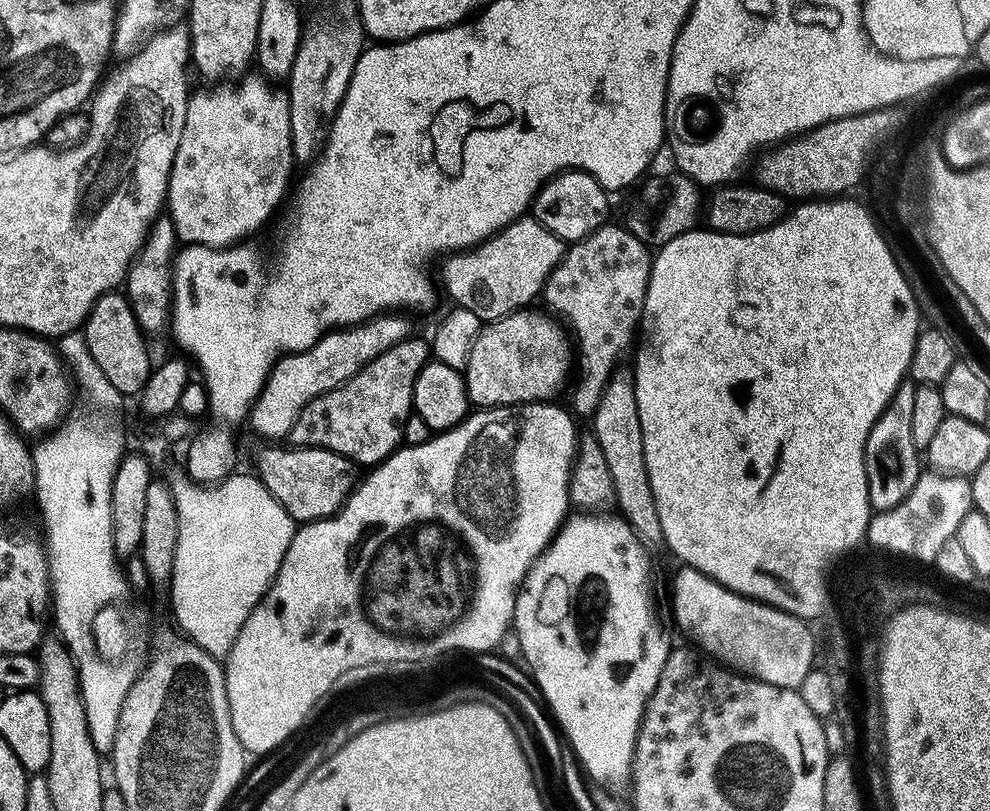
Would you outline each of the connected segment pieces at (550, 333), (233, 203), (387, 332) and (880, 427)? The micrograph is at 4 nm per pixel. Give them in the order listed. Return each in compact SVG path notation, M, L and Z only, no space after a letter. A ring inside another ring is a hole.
M532 311L511 312L509 316L487 321L481 327L470 346L469 360L462 369L469 405L483 410L532 406L557 399L555 396L564 379L567 376L569 379L574 368L573 361L568 361L570 336L551 315Z
M248 75L235 82L204 86L208 88L189 95L186 126L174 154L166 201L175 235L185 245L226 248L241 243L267 222L292 176L287 91L279 92L263 75Z
M381 314L373 316L372 319L364 321L362 324L354 324L339 330L325 332L324 336L314 342L314 346L310 346L304 352L290 352L280 357L276 361L276 365L272 367L272 371L264 380L264 386L260 390L259 396L256 397L256 402L252 406L250 413L250 425L258 435L264 439L264 442L280 442L280 440L289 435L294 426L294 422L300 417L300 412L314 398L321 396L323 392L334 390L344 381L348 380L362 366L369 363L385 352L398 342L408 339L410 329L408 329L408 320L404 314Z
M905 382L898 386L898 390L890 398L886 410L882 410L880 417L874 422L870 434L866 438L864 451L864 465L866 466L866 490L868 491L868 506L873 513L885 512L910 494L918 482L922 471L921 453L914 446L912 437L912 411L914 410L914 394L917 385Z

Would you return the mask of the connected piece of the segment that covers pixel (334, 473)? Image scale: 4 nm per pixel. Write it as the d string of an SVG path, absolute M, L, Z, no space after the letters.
M264 446L264 449L256 456L254 472L255 475L260 477L260 480L266 486L266 490L270 490L273 498L280 503L282 510L286 510L286 514L290 514L292 520L301 523L324 520L336 513L355 487L358 478L358 475L356 476L358 468L355 461L325 448L280 447L284 446Z

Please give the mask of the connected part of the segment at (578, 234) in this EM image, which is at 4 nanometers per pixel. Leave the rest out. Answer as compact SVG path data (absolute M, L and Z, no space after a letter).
M565 170L552 177L536 193L530 205L530 215L560 240L575 242L586 238L609 219L605 185L588 172Z

